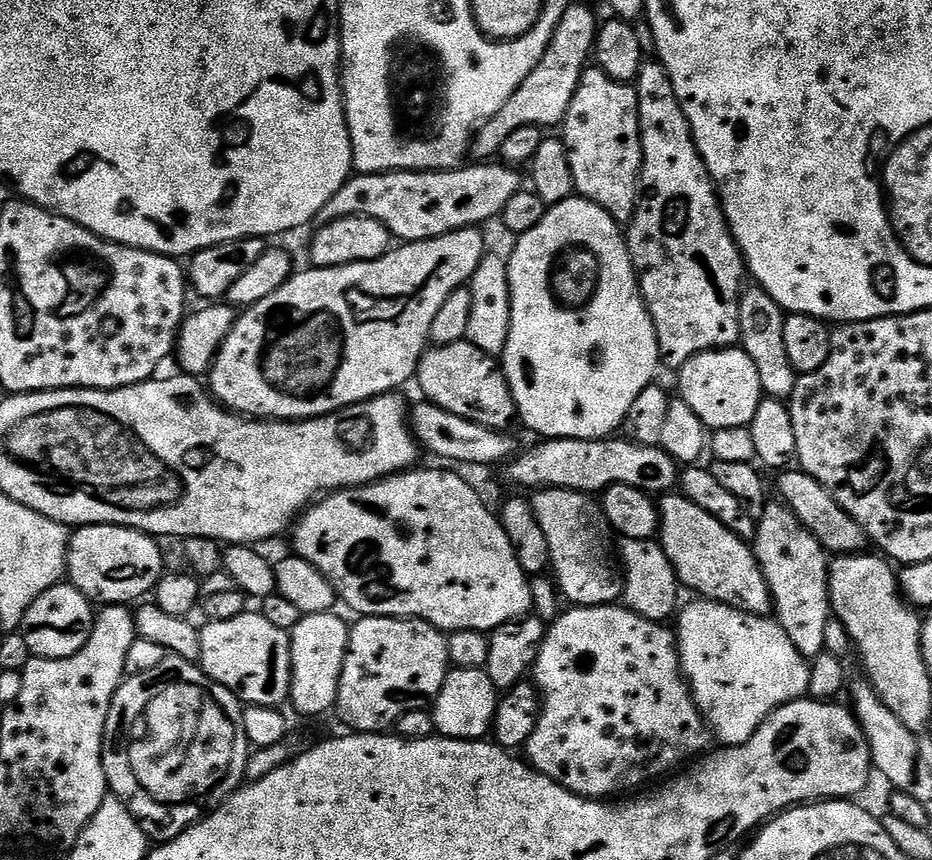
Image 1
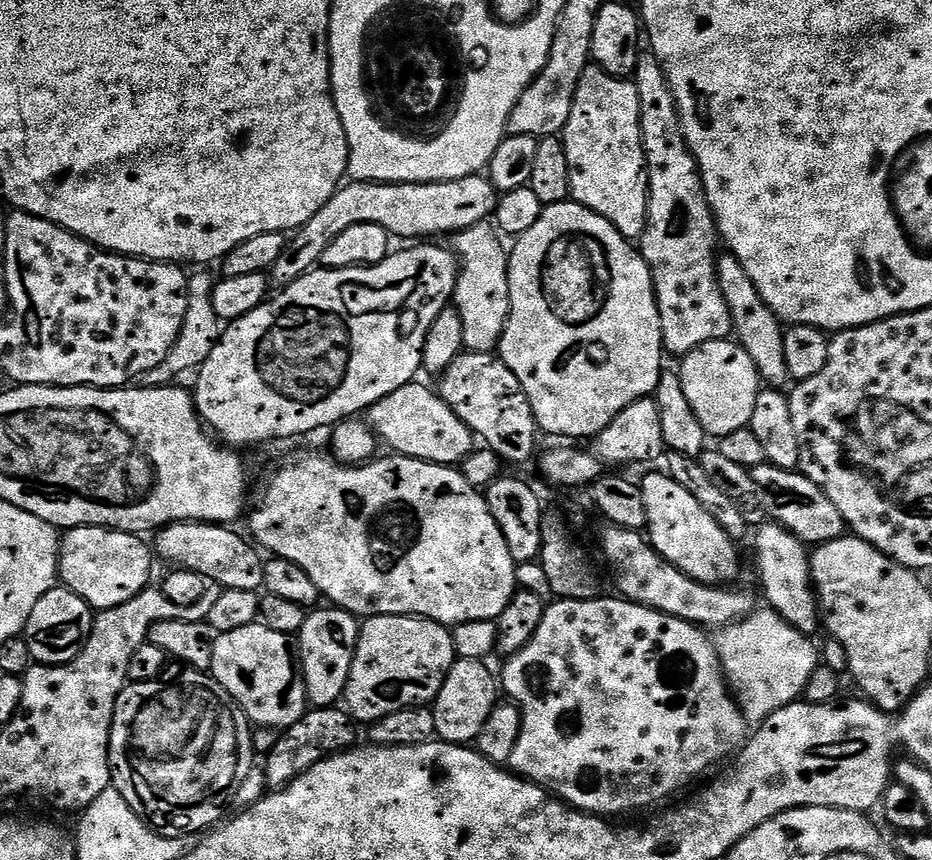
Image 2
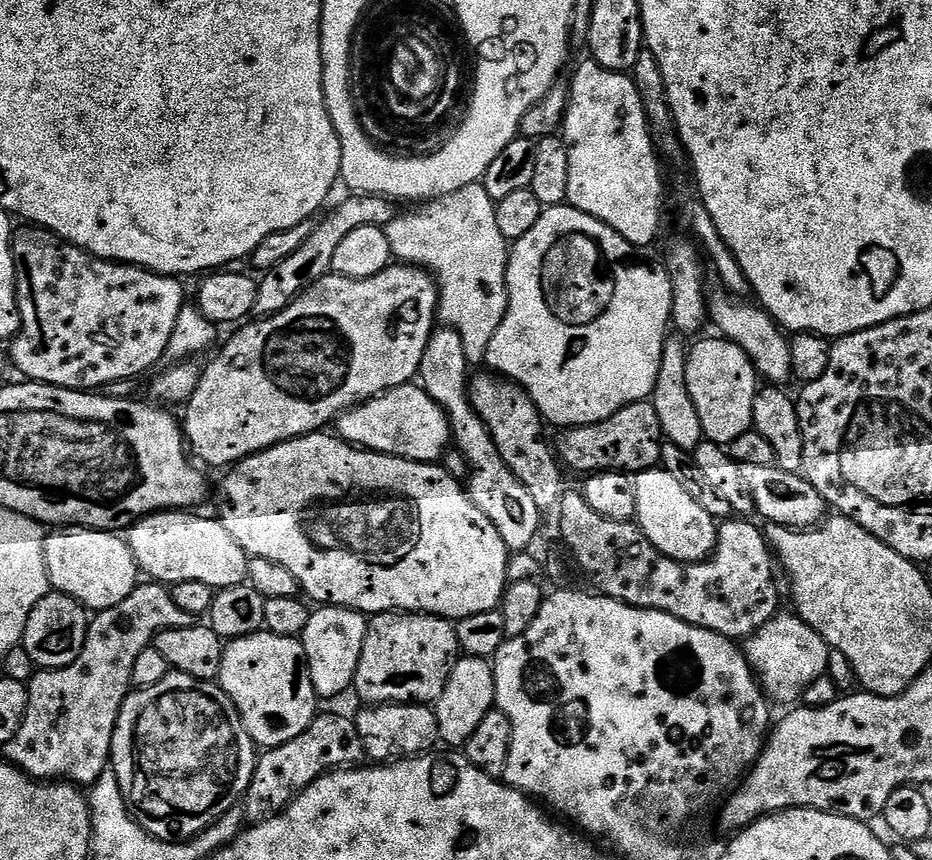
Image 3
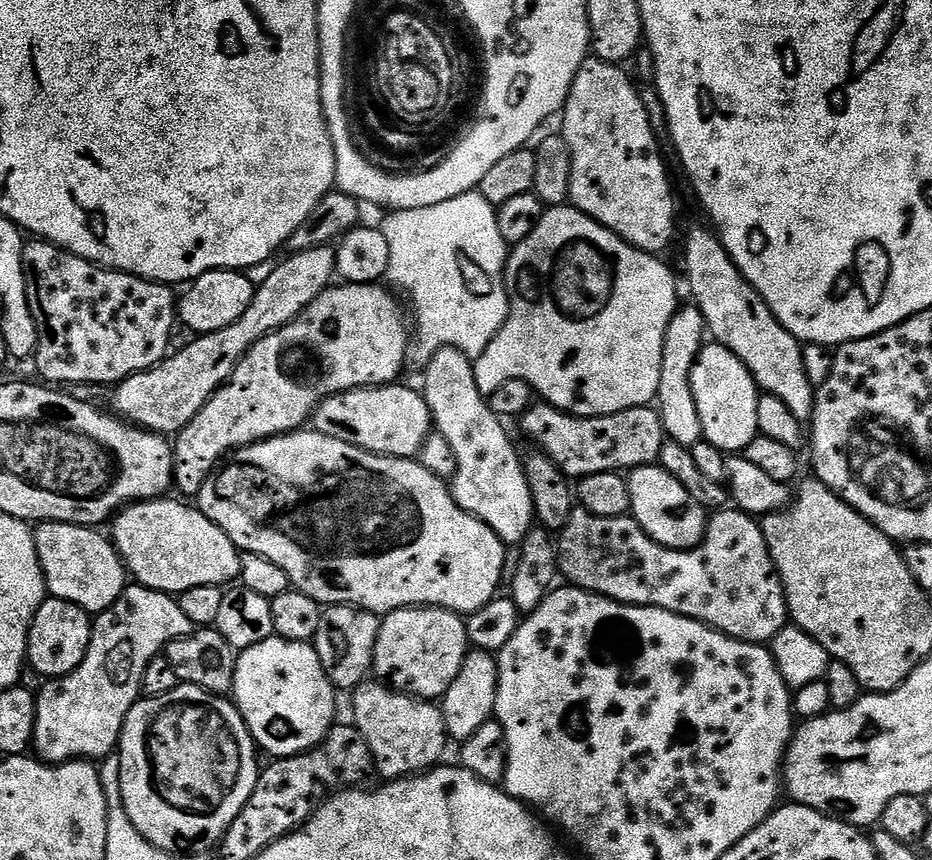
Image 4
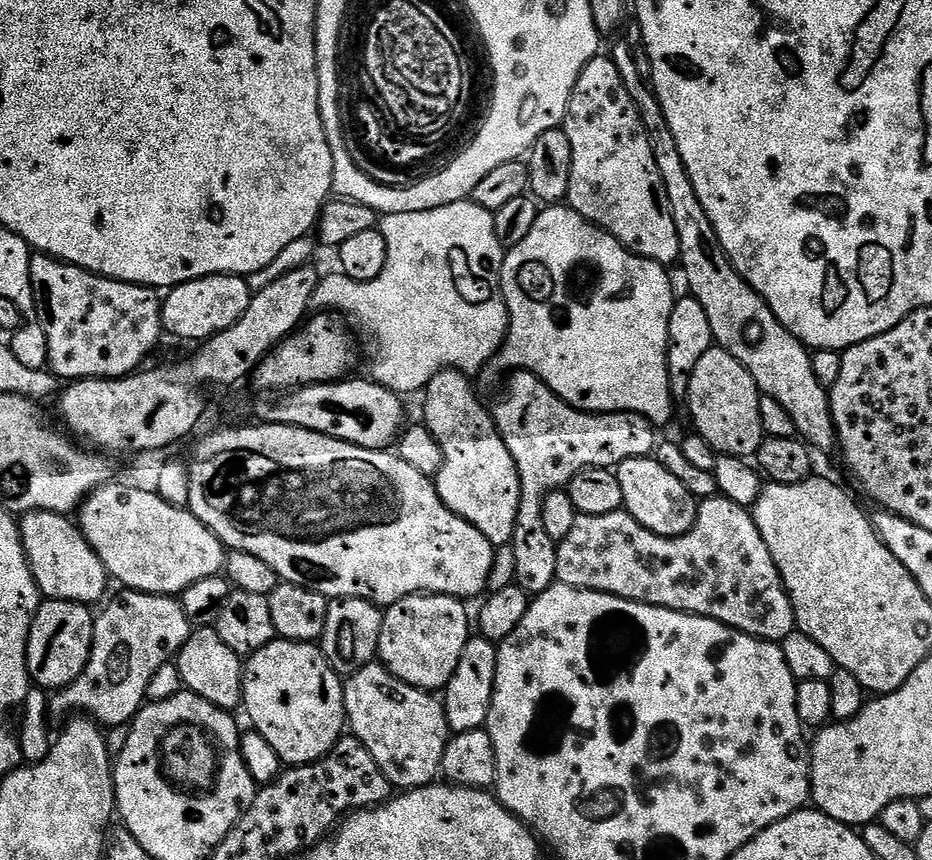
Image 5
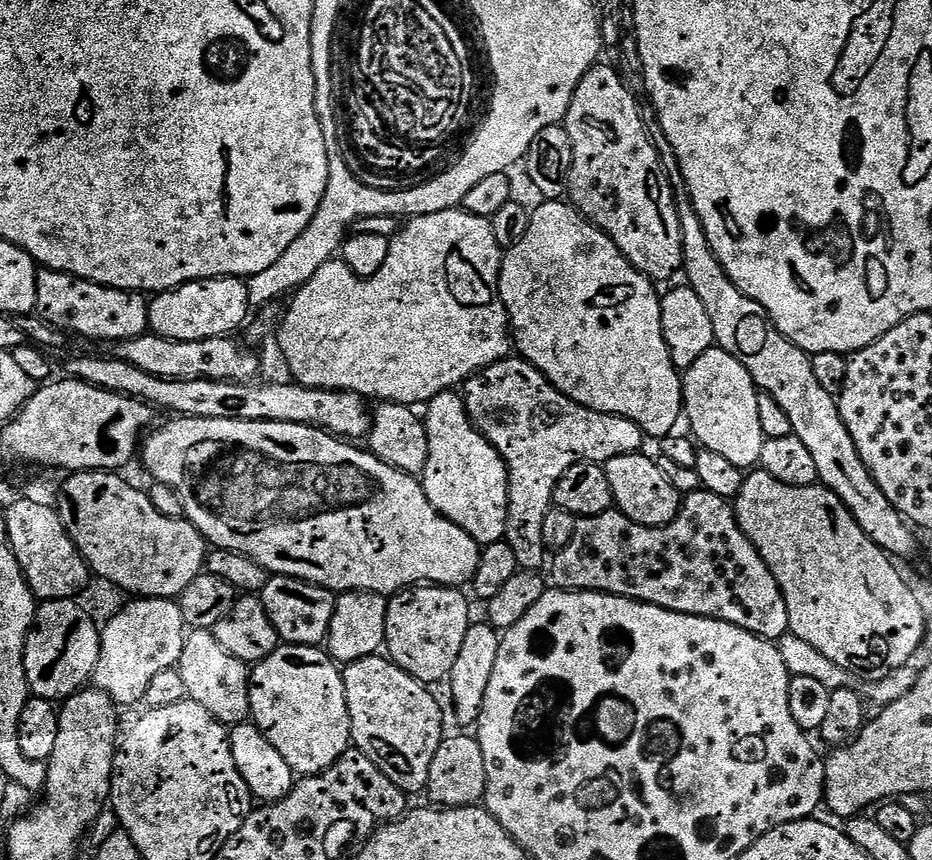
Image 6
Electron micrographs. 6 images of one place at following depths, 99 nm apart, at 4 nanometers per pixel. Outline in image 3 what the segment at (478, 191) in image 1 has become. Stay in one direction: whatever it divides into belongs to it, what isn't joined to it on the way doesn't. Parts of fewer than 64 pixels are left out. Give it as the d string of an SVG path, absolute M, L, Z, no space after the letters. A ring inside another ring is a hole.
M352 194L347 198L349 200L342 201L321 224L317 223L313 227L310 238L306 238L306 242L302 242L302 246L298 246L298 250L294 250L294 254L290 254L290 258L278 262L278 266L274 266L259 277L254 302L254 313L257 317L273 316L286 310L290 301L295 300L310 285L316 284L321 278L329 275L332 272L334 250L338 250L338 242L342 242L342 238L346 238L346 234L358 230L358 226L367 224L386 226L398 216L397 205L387 196Z

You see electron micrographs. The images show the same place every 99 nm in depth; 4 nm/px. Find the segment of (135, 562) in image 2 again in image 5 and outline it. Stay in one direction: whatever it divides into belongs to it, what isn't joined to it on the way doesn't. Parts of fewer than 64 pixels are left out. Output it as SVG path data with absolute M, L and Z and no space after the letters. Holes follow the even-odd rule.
M58 512L23 513L19 521L20 537L28 565L34 574L34 582L40 588L41 597L49 600L99 605L105 599L104 591L110 585L108 571L106 566L102 566L102 558L94 554L90 542L86 542L79 527L68 520L71 519L67 515Z

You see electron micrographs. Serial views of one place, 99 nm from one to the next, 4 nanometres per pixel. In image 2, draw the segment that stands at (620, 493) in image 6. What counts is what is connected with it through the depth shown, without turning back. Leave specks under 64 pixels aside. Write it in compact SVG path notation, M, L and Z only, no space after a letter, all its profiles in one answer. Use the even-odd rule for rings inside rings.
M663 471L650 473L645 480L639 481L639 485L642 502L646 502L646 535L656 553L666 558L666 562L670 562L678 570L682 570L682 574L686 574L694 582L702 582L715 588L735 585L740 576L737 541L728 536L722 526L718 526L715 518L700 505L698 498L694 498L690 490L682 490L682 486L678 486L678 482L674 482L674 478L670 478Z

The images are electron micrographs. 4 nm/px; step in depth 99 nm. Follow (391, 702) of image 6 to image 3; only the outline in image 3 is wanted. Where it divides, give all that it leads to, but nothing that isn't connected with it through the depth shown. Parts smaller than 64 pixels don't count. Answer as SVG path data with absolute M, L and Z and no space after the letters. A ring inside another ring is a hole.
M377 704L361 707L354 719L358 734L362 734L364 755L372 762L406 760L409 756L422 756L437 747L440 731L435 711L423 704Z

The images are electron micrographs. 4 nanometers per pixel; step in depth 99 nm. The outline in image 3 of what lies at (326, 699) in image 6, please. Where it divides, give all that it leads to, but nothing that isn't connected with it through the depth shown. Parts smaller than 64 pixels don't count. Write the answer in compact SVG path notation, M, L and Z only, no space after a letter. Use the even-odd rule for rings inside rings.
M265 630L227 641L222 654L218 683L240 712L252 743L264 750L282 746L282 742L290 742L290 738L298 738L298 734L302 734L302 730L306 730L306 726L310 726L310 722L314 722L318 715L318 697L314 682L310 682L308 666L304 663L304 646L294 636L279 636Z

